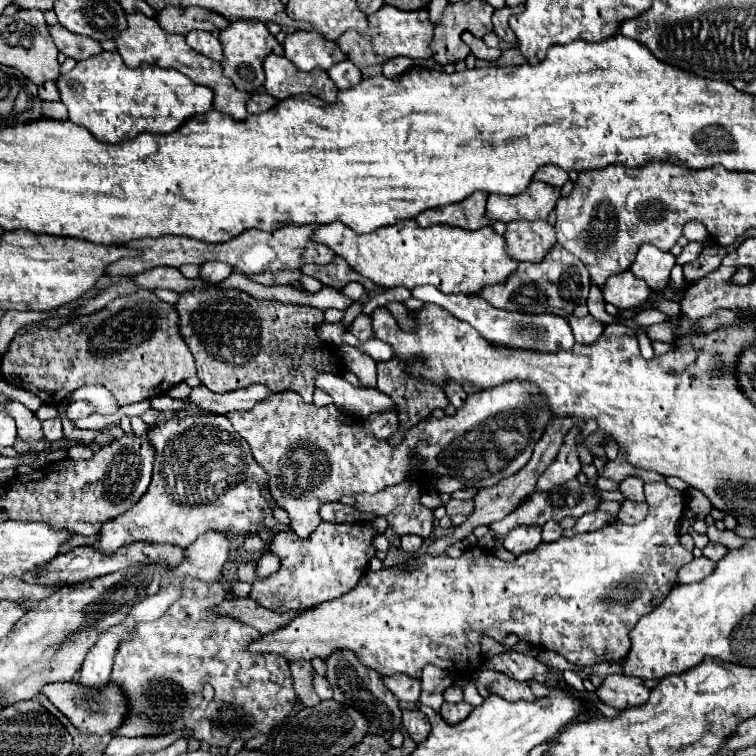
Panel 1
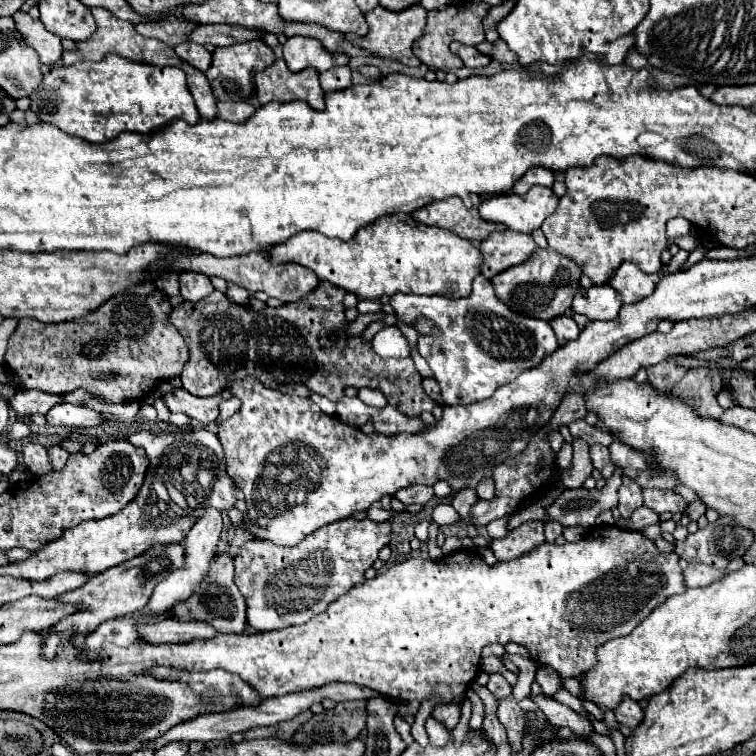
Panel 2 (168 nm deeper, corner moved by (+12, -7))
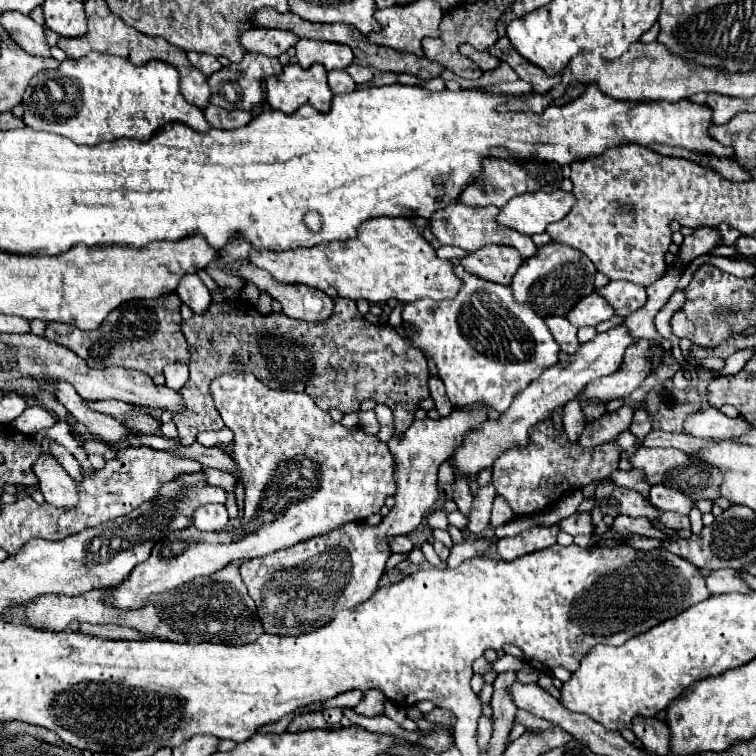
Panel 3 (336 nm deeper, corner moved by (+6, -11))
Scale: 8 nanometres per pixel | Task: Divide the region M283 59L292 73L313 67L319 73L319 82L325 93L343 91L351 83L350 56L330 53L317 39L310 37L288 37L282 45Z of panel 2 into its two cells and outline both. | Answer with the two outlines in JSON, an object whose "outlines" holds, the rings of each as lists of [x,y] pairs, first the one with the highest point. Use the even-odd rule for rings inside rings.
{"outlines":[[[[288,37],[282,45],[283,59],[292,73],[313,67],[319,74],[336,66],[348,66],[350,56],[344,53],[330,53],[317,39],[310,37]]],[[[336,66],[319,74],[319,82],[325,93],[343,91],[351,83],[351,68],[349,66]]]]}

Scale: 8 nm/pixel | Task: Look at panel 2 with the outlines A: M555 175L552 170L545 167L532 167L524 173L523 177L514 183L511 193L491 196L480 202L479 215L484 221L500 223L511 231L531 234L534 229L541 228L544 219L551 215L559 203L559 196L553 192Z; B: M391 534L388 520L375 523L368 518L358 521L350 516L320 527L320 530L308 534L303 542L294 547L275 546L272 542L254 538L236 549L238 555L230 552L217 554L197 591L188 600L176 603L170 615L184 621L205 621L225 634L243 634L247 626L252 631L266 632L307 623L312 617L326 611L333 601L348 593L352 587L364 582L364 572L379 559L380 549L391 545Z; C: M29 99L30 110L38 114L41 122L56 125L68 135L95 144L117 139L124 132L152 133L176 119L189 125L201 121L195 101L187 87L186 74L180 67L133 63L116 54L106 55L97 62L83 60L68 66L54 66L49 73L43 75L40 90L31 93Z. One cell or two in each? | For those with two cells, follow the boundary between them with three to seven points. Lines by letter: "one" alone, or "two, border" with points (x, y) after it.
A: two, border (550, 188), (536, 184), (523, 194), (512, 192)
B: two, border (233, 555), (233, 582), (245, 602), (247, 625)
C: one

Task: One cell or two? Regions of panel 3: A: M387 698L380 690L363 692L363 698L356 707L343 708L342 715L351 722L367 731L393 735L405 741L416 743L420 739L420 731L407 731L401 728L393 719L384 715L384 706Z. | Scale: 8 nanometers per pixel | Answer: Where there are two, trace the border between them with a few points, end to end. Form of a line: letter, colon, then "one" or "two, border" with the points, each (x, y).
A: two, border (352, 708), (358, 713), (370, 717), (382, 713)

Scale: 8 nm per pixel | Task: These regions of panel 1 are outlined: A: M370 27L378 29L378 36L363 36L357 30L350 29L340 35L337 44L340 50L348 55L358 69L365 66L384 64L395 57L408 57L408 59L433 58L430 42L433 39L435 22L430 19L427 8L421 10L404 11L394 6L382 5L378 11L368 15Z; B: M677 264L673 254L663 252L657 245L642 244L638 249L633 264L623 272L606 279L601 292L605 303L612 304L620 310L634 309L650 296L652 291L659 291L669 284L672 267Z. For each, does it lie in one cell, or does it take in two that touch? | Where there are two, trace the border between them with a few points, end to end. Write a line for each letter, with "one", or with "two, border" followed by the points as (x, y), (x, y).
A: one
B: two, border (629, 269), (640, 279), (652, 290)

